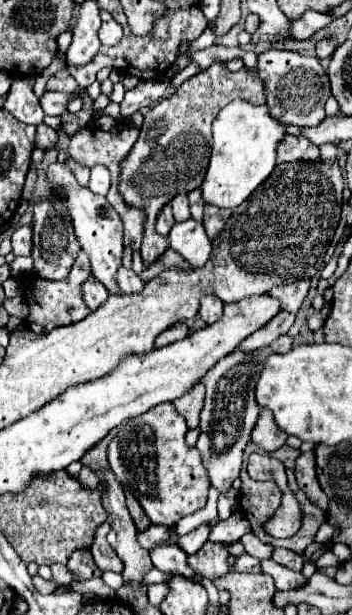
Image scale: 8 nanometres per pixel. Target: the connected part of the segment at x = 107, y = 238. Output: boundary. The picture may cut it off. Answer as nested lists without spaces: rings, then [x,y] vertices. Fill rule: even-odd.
[[[58,162],[52,164],[48,170],[48,178],[50,178],[52,192],[66,196],[66,200],[68,200],[68,212],[72,216],[74,232],[78,236],[82,250],[90,258],[92,276],[98,282],[102,282],[102,286],[110,294],[122,294],[122,290],[116,282],[116,272],[122,266],[122,220],[120,220],[120,216],[114,212],[114,208],[108,204],[108,200],[104,196],[92,194],[88,188],[78,186],[74,174],[70,172],[70,168],[66,164],[58,164]]]

